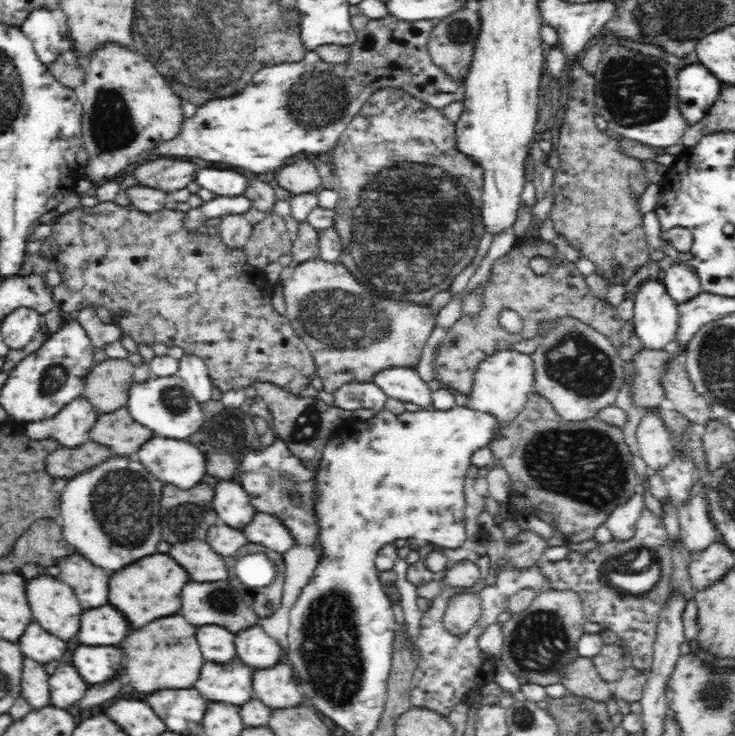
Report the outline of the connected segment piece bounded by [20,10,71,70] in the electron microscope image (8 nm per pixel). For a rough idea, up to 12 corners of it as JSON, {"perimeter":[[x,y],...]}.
{"perimeter":[[35,10],[20,29],[49,70],[71,48],[58,13]]}

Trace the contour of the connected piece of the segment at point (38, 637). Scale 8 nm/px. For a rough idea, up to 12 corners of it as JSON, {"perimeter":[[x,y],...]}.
{"perimeter":[[28,626],[20,638],[24,654],[40,664],[60,660],[66,644]]}

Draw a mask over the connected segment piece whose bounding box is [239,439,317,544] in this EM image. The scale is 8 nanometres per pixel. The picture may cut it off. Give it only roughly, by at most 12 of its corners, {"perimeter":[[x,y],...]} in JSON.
{"perimeter":[[281,440],[250,450],[242,486],[298,544],[316,542],[313,472]]}

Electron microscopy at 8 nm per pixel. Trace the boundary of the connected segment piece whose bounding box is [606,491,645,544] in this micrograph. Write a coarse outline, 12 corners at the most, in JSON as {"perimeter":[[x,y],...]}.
{"perimeter":[[640,491],[606,520],[610,541],[629,542],[645,508]]}

